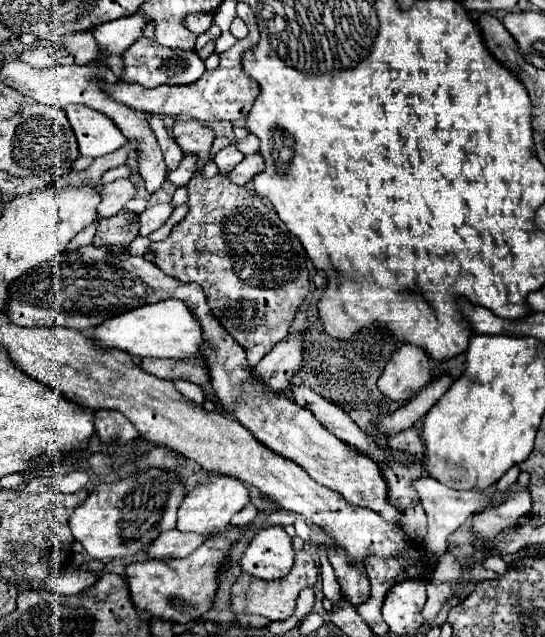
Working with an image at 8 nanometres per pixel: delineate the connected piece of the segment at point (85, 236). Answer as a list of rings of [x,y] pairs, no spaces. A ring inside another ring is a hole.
[[[94,222],[94,224],[90,224],[90,226],[86,226],[82,232],[78,232],[78,234],[74,236],[74,240],[70,242],[68,250],[76,250],[76,248],[80,248],[80,246],[92,244],[92,238],[94,238],[94,234],[96,234],[96,222]]]

